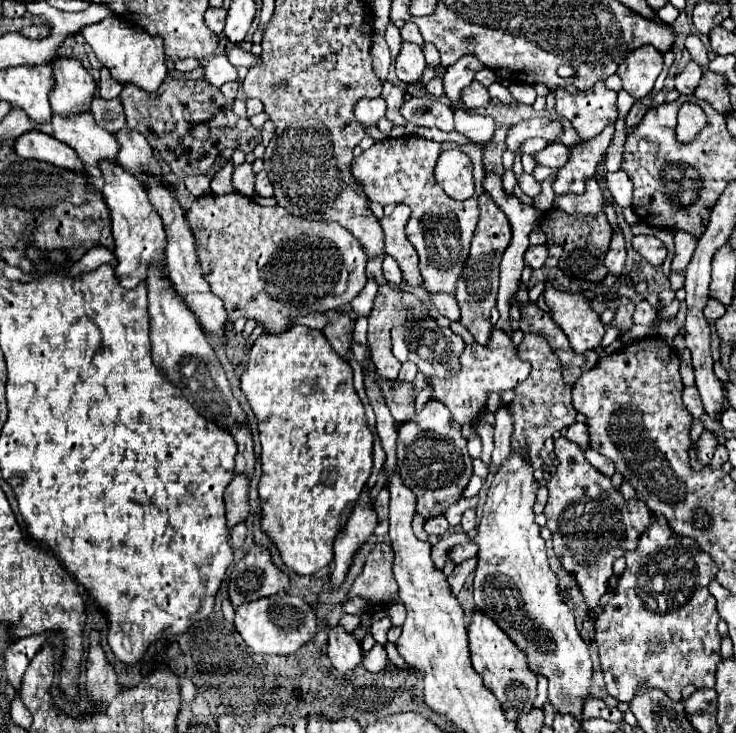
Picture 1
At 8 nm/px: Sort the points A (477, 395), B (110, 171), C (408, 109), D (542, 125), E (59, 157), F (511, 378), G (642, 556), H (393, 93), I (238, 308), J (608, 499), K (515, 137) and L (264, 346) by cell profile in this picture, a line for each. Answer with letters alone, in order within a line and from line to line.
A F
B
C
D K
E
G
H
I
J
L

